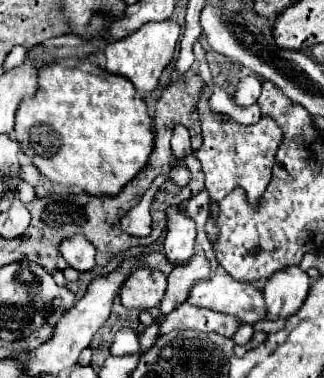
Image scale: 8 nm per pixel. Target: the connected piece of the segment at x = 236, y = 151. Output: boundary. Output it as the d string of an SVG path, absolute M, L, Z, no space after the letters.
M206 86L202 90L202 96L198 102L198 114L200 114L200 126L202 126L202 146L196 150L196 156L198 156L204 176L206 176L206 190L210 194L210 202L222 200L230 190L240 186L240 188L244 188L250 206L257 208L258 202L272 178L276 150L284 138L282 130L272 118L262 116L256 124L244 126L244 124L234 122L226 114L212 112L210 104L208 104L210 94L212 92Z

